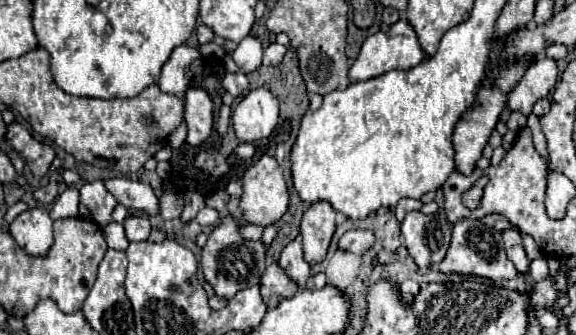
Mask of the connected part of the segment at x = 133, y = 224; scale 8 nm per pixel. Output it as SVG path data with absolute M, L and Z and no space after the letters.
M126 217L122 225L128 241L146 241L150 235L150 221L146 217Z

